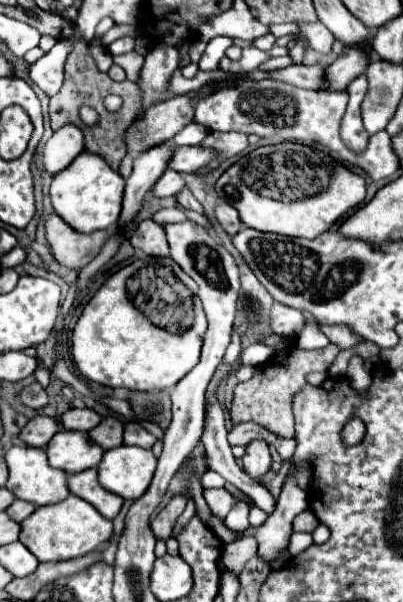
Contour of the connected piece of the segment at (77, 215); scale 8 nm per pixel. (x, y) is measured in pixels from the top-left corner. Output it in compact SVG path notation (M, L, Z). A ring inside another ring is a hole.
M83 151L67 169L59 171L51 183L53 209L79 233L93 233L99 229L111 231L121 217L125 179L113 171L103 157Z

